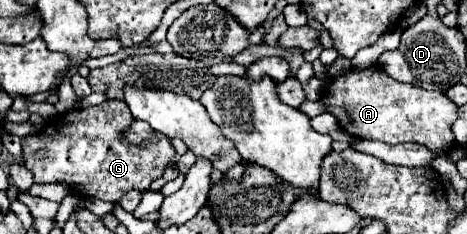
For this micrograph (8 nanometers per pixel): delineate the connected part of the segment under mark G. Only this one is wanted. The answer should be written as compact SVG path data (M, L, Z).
M106 100L100 106L60 114L52 118L42 132L22 138L24 166L34 174L36 184L64 182L70 186L84 186L86 196L106 202L118 202L130 190L144 192L162 176L176 150L172 142L158 132L158 142L144 146L126 144L122 132L132 120L124 100Z

